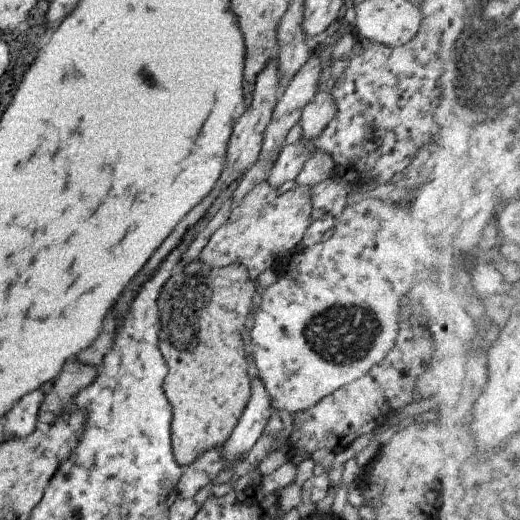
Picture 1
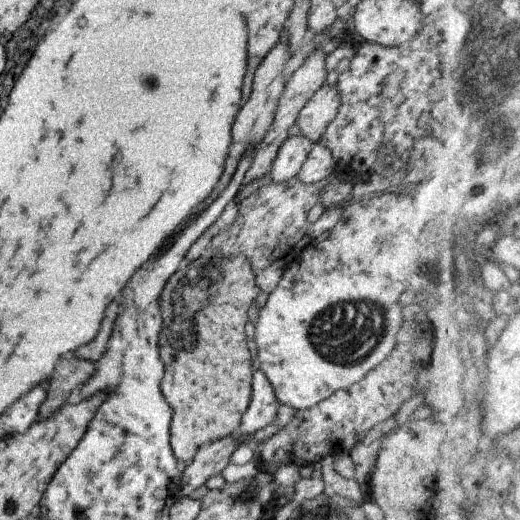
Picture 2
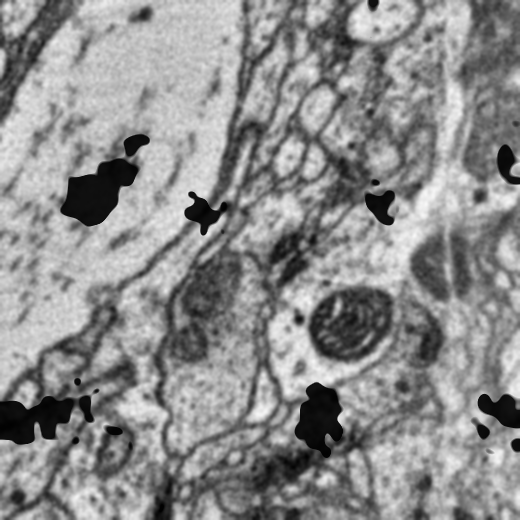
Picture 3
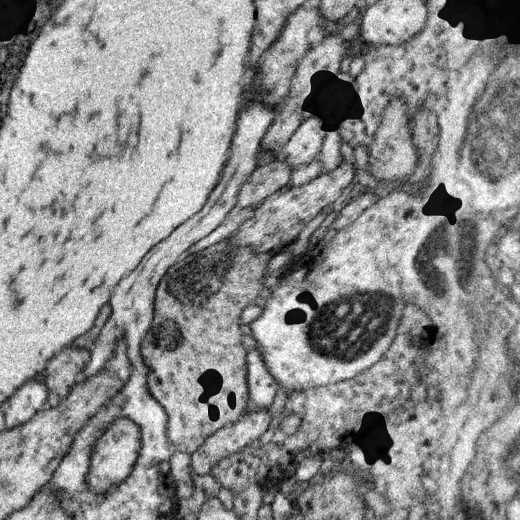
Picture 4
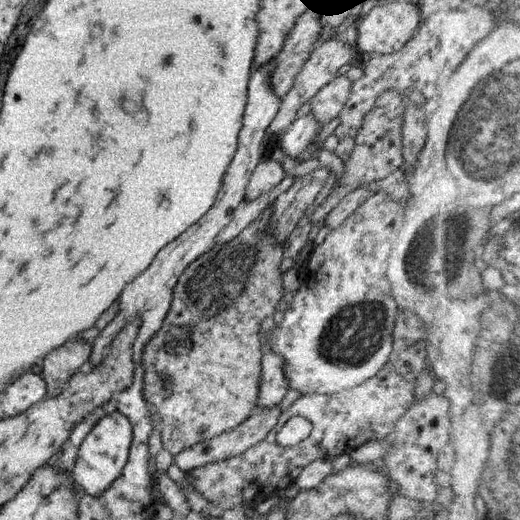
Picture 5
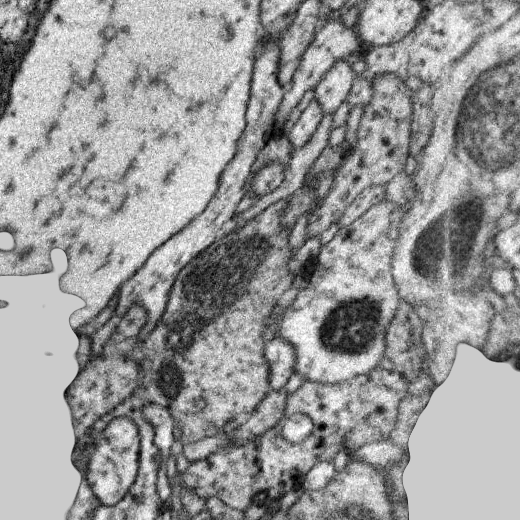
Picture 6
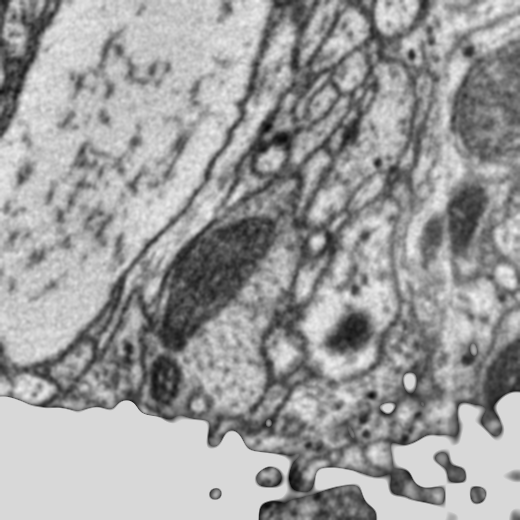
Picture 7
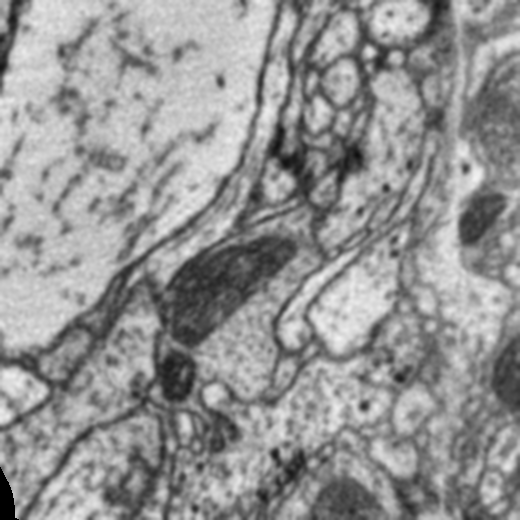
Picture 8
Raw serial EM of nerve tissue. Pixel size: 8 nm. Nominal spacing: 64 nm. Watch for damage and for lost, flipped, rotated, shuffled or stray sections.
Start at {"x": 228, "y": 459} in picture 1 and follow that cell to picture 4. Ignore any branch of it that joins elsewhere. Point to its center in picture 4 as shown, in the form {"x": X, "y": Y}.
{"x": 262, "y": 385}

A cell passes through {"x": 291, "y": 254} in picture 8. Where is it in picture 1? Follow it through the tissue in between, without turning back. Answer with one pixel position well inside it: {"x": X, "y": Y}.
{"x": 202, "y": 311}

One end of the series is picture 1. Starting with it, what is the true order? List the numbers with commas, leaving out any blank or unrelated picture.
1, 2, 3, 4, 5, 6, 7, 8

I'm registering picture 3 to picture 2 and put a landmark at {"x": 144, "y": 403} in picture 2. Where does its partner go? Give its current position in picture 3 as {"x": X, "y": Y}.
{"x": 144, "y": 405}

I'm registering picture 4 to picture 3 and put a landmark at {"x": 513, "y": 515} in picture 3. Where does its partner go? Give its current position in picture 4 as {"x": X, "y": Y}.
{"x": 517, "y": 507}

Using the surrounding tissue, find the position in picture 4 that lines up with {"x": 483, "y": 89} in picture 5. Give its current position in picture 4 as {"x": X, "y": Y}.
{"x": 494, "y": 82}

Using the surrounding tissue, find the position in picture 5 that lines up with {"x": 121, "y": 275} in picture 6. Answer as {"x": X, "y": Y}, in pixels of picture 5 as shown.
{"x": 126, "y": 277}

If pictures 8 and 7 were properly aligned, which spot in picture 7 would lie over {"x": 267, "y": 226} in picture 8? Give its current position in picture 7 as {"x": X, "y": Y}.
{"x": 255, "y": 201}

